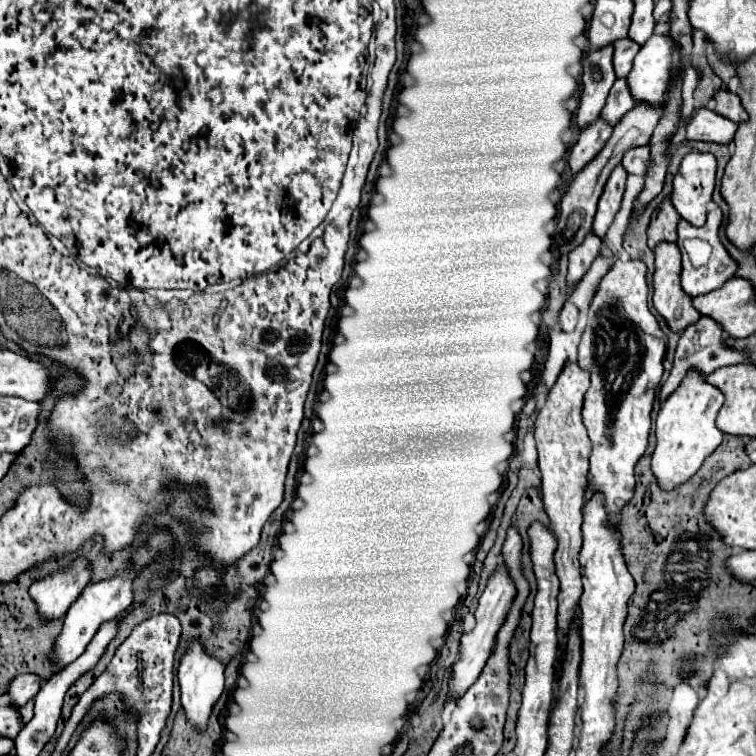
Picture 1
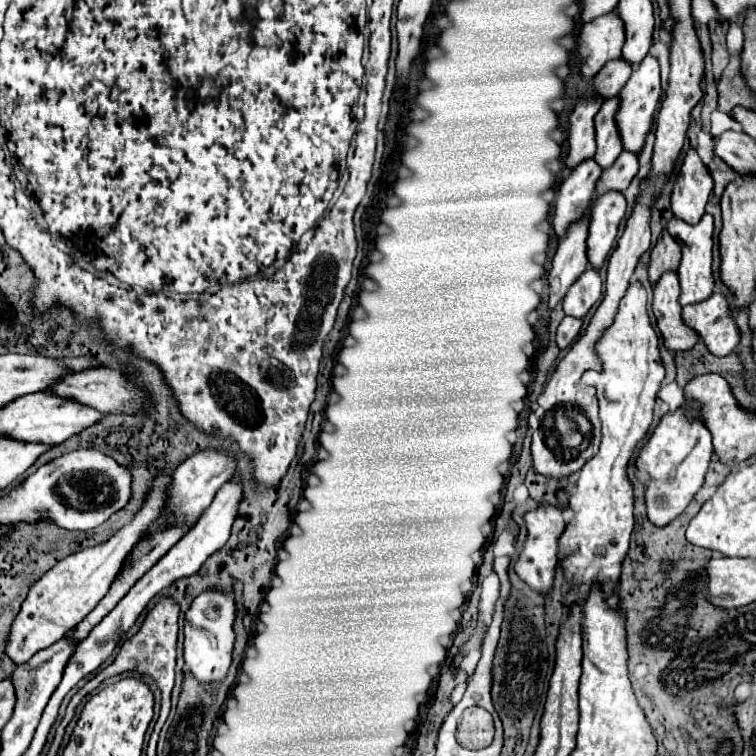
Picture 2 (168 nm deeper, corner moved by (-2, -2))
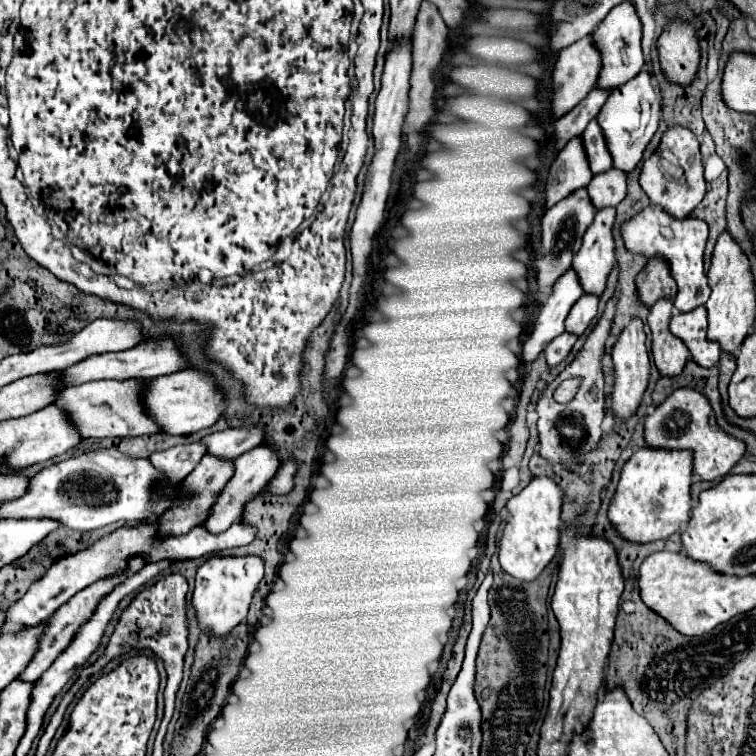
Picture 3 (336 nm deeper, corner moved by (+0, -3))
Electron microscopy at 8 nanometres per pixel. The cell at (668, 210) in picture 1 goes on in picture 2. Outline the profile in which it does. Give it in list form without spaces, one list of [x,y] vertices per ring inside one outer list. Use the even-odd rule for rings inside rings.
[[[664,230],[662,236],[658,238],[658,244],[650,252],[650,270],[648,270],[650,284],[654,286],[660,280],[660,276],[664,272],[668,272],[668,270],[676,272],[678,270],[678,262],[680,262],[680,246]]]

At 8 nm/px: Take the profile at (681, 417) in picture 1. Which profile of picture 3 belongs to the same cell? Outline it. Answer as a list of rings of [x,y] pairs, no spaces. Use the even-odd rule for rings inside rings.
[[[642,447],[626,461],[622,469],[616,495],[610,503],[608,519],[628,541],[650,543],[666,539],[680,531],[680,527],[690,519],[692,481],[692,451],[660,451],[660,447]]]

